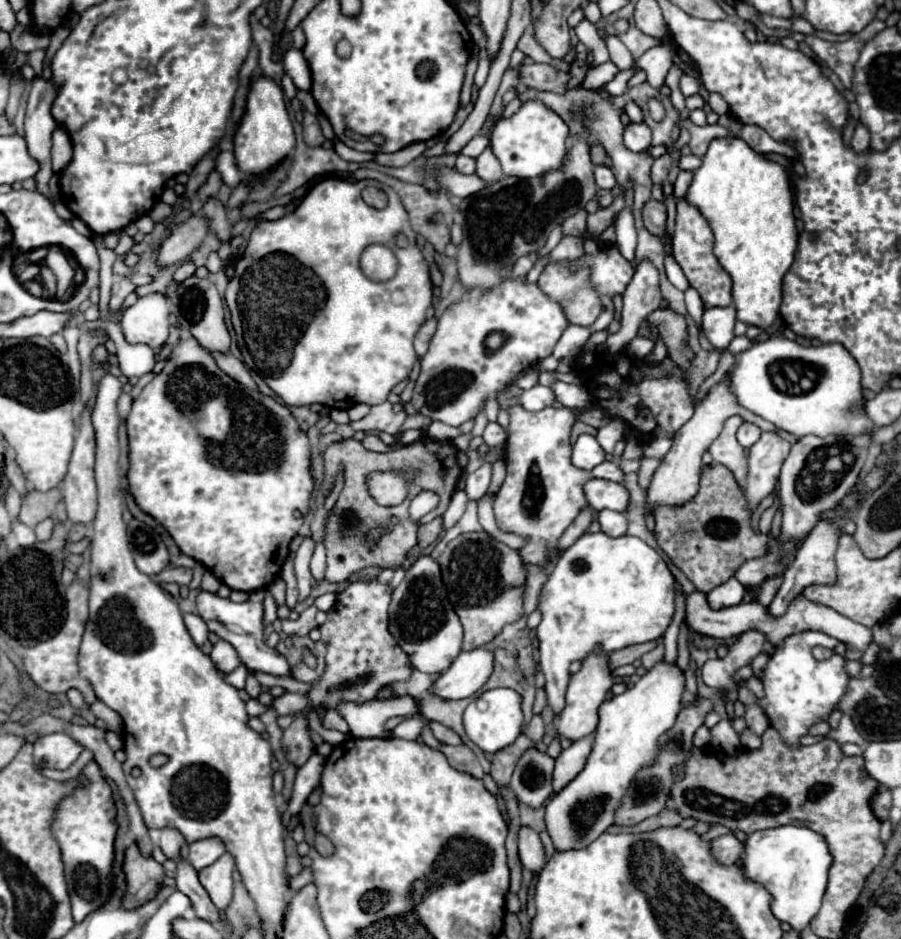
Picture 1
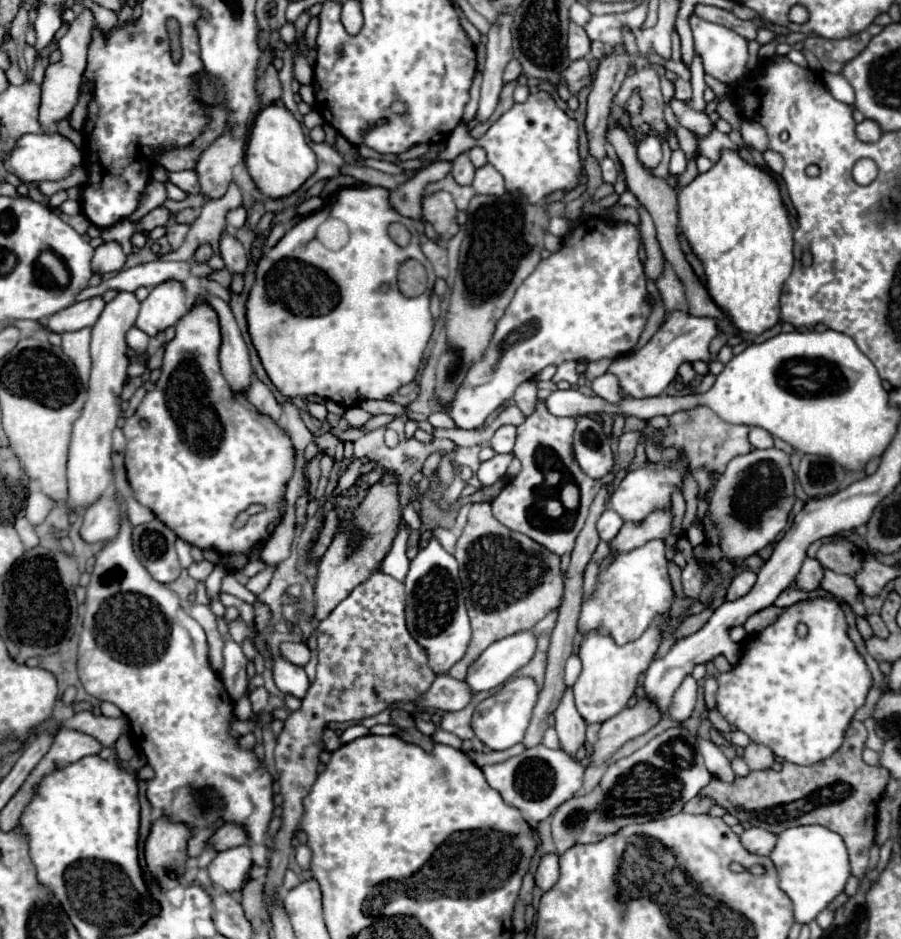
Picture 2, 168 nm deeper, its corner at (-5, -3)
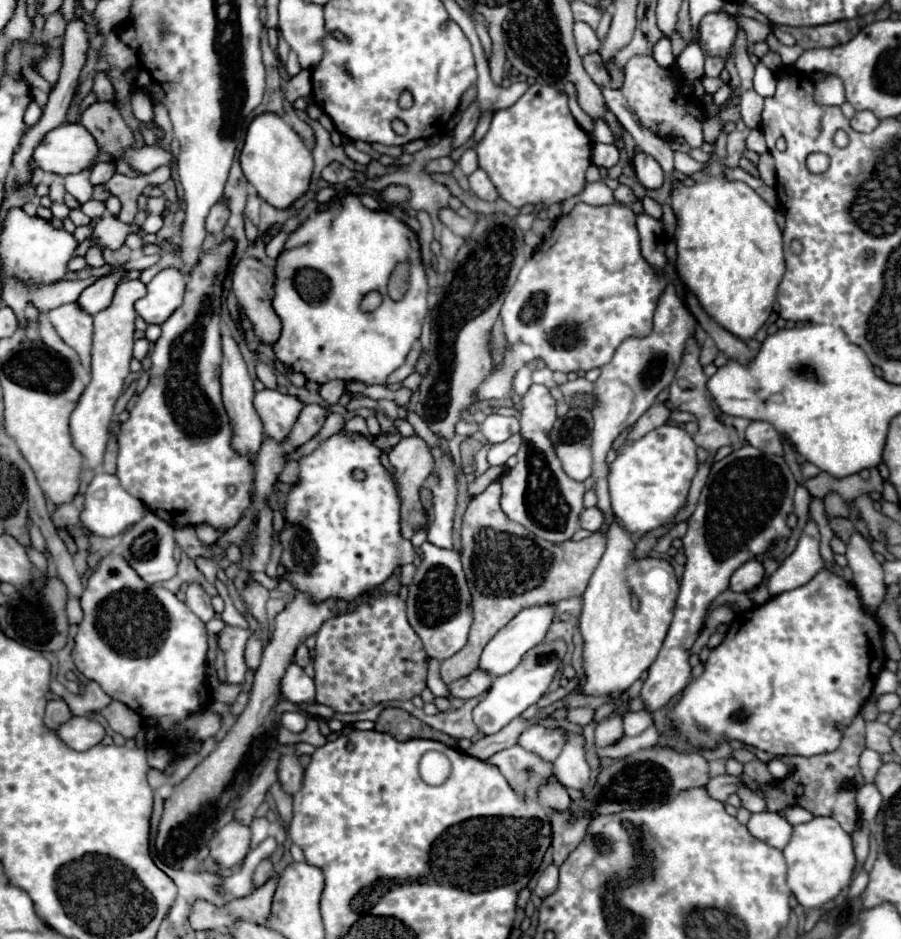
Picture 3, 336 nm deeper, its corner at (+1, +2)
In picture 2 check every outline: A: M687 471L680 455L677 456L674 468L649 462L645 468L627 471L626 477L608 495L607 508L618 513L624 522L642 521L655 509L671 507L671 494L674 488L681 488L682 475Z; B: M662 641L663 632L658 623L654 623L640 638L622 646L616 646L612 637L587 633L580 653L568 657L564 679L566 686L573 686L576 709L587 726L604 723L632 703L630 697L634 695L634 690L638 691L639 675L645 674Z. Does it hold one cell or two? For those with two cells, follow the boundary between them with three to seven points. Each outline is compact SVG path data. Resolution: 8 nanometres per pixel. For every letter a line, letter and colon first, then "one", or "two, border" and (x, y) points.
A: one
B: two, border (577, 654), (581, 662), (581, 671), (573, 686)

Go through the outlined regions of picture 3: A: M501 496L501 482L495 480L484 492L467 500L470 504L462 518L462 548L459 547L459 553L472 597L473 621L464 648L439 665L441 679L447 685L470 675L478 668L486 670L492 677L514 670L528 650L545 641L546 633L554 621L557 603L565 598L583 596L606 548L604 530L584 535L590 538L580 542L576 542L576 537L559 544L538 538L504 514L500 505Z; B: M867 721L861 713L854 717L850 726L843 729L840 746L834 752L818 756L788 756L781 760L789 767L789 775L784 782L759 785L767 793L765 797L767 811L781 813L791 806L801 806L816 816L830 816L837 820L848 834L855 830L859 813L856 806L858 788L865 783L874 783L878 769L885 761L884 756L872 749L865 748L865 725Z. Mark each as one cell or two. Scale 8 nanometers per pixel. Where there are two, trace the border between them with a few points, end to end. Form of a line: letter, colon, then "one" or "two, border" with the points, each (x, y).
A: two, border (556, 603), (538, 603), (523, 607), (485, 644), (480, 654), (478, 667)
B: two, border (865, 748), (858, 759), (860, 773), (865, 782)

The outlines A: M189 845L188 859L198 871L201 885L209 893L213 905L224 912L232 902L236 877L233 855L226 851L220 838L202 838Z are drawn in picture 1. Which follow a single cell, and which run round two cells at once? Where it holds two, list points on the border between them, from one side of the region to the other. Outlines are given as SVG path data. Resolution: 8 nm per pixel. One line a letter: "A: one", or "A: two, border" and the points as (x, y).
A: two, border (225, 850), (211, 864), (198, 871)

